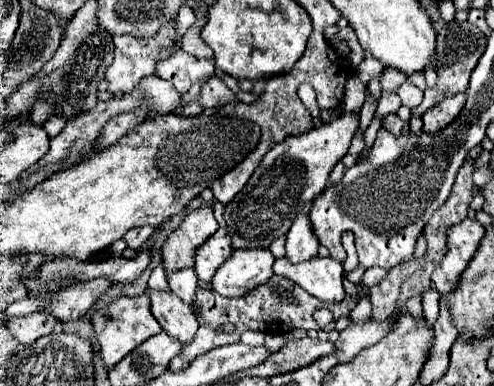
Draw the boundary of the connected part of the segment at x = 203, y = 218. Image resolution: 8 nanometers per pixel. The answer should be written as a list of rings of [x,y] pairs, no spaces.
[[[200,208],[186,216],[182,226],[174,230],[164,246],[162,246],[162,258],[164,258],[164,272],[172,274],[182,268],[194,266],[194,252],[218,230],[218,222],[212,214],[212,208]]]

